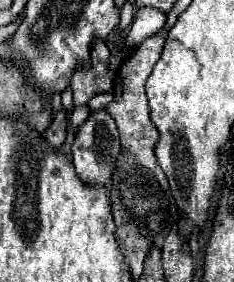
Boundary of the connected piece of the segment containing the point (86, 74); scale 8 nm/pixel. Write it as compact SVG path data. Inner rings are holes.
M95 39L91 45L91 57L87 67L77 67L71 79L73 101L75 105L85 105L93 95L111 91L113 73L107 71L111 51L103 43L103 39Z

